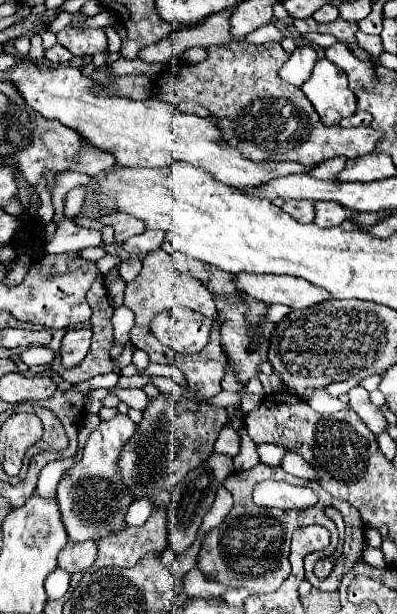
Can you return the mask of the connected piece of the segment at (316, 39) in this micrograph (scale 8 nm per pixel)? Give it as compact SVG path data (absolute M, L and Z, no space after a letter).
M316 32L314 34L302 34L302 38L308 40L310 44L320 46L320 48L328 48L328 46L332 46L336 42L336 38L328 36L328 34L316 34Z

